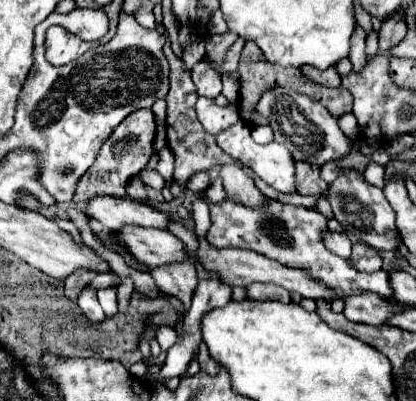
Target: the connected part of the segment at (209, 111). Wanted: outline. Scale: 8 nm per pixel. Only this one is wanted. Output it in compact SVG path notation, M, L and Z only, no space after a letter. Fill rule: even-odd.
M199 97L195 109L197 109L199 121L205 125L205 131L211 135L217 135L219 131L223 131L223 127L233 125L235 121L241 121L239 111L235 107L219 107L209 97Z

